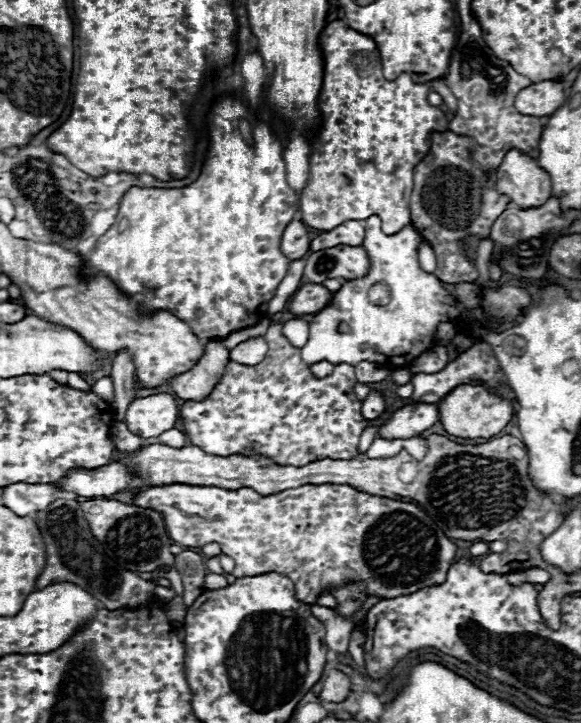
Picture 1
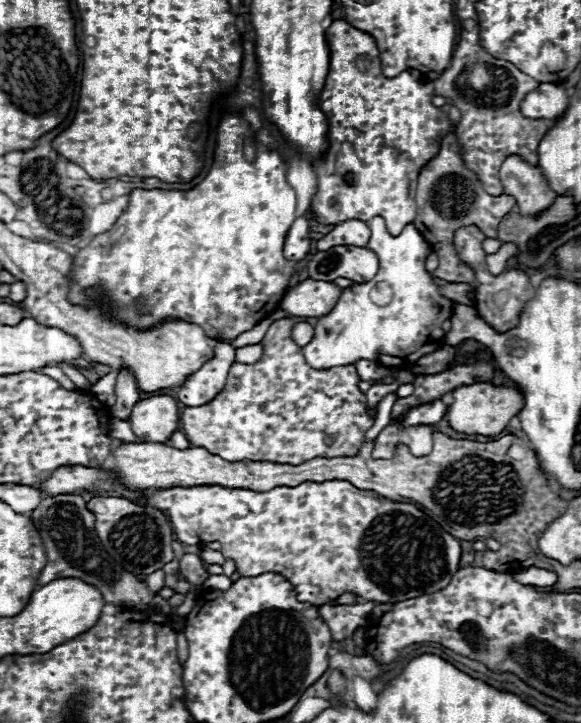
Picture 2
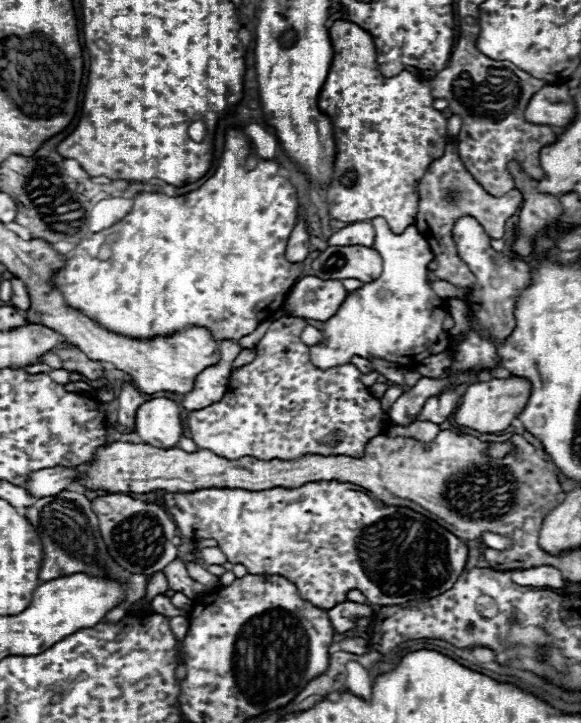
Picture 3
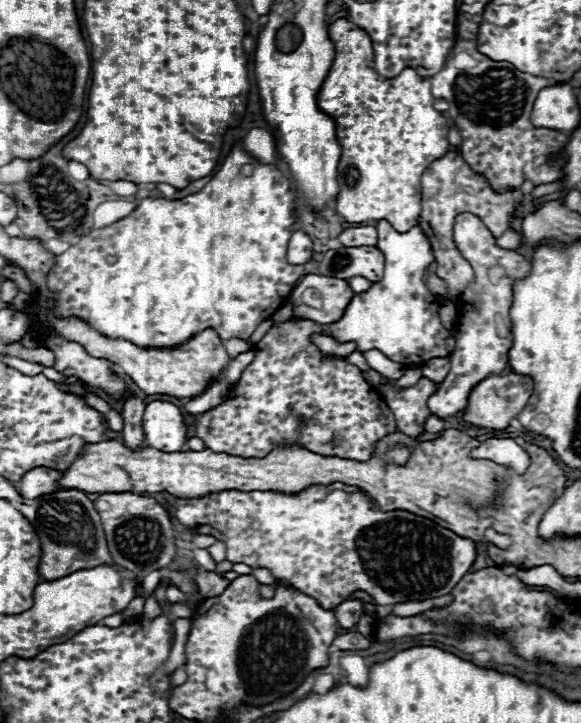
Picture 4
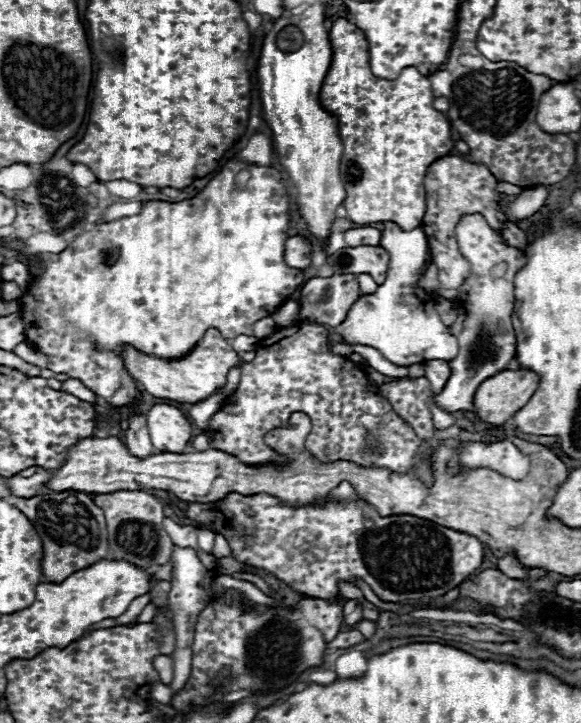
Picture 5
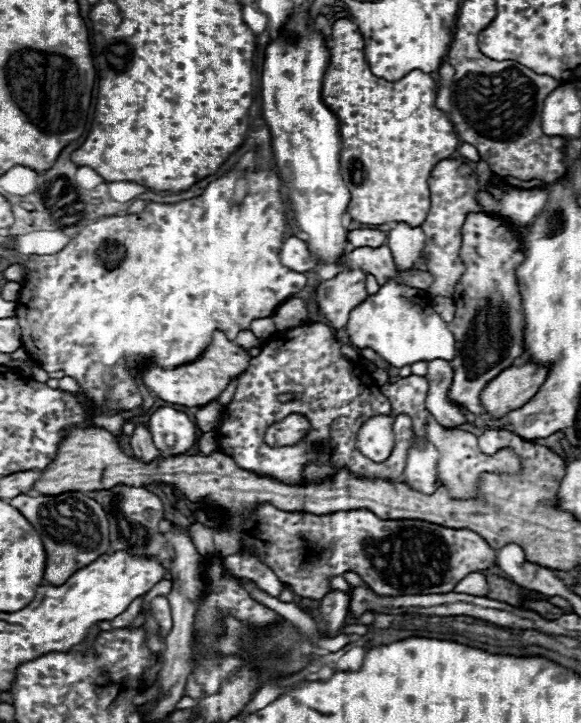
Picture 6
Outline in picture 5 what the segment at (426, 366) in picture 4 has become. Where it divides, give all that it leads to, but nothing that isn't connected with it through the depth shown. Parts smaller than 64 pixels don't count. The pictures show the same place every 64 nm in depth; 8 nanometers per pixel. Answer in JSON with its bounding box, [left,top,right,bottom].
[424,360,450,394]

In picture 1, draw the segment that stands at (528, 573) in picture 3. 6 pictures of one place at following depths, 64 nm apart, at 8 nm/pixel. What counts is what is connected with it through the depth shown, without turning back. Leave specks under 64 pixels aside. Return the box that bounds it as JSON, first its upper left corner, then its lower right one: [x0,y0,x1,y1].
[526,568,550,584]

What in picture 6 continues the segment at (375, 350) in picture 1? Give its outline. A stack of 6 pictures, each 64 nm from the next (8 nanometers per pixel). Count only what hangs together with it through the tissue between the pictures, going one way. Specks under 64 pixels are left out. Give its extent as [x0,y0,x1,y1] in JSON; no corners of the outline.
[344,222,456,368]

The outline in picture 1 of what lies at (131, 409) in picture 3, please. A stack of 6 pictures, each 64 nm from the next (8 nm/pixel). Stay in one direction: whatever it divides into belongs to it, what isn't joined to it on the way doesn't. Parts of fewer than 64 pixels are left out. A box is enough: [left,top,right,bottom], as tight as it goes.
[112,350,136,420]

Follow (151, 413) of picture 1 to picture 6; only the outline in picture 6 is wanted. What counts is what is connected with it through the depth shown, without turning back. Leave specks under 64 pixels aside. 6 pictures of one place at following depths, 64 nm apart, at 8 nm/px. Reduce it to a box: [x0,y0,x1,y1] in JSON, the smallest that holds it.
[148,406,196,456]

